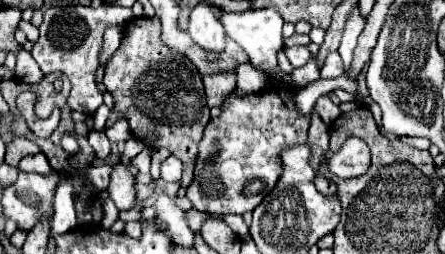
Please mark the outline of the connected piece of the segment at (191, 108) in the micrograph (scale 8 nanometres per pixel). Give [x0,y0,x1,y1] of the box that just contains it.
[103,17,211,187]

